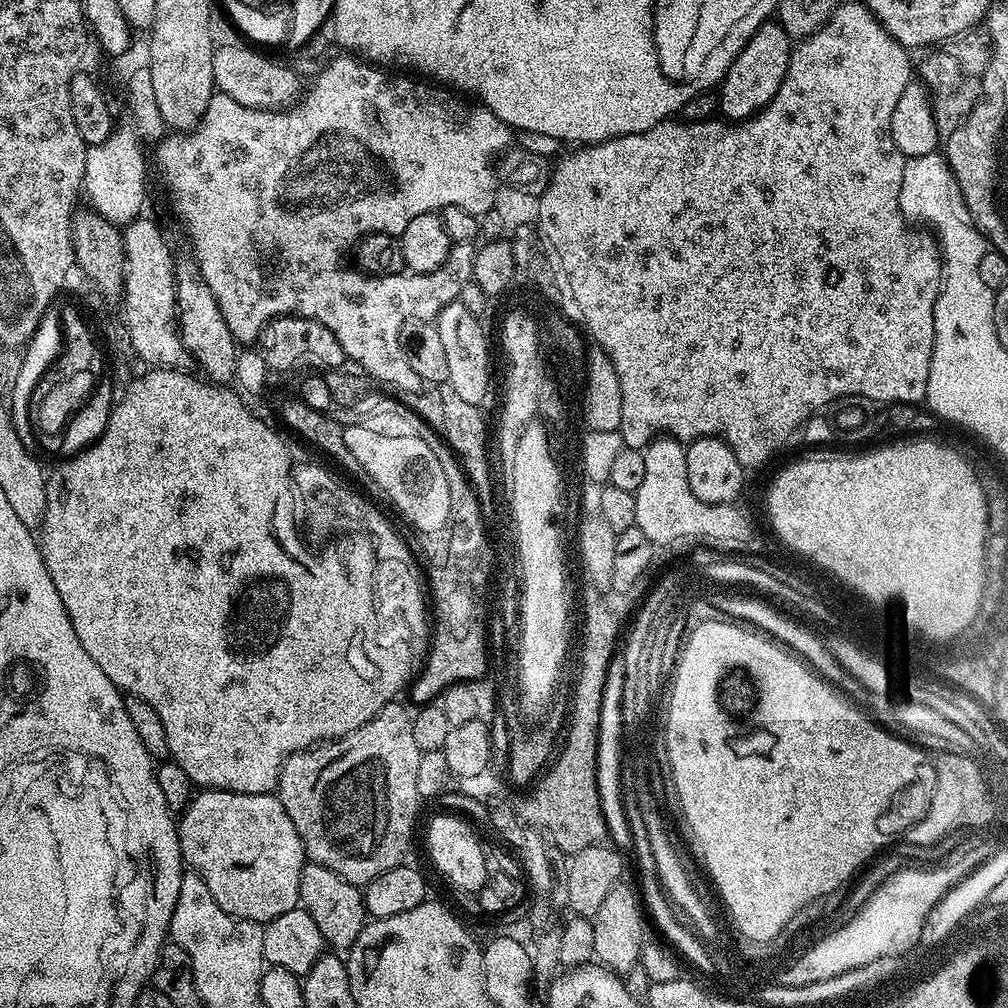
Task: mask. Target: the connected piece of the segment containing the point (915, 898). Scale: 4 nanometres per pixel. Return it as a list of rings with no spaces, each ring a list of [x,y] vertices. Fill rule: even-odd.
[[[905,866],[900,872],[893,874],[888,880],[882,882],[874,890],[869,900],[856,911],[850,922],[832,934],[827,934],[824,939],[817,941],[817,949],[812,949],[812,952],[808,953],[808,958],[803,963],[804,966],[796,974],[787,975],[786,979],[790,982],[795,980],[798,982],[832,980],[833,973],[844,972],[850,974],[854,970],[854,964],[859,964],[862,968],[862,963],[873,958],[873,956],[884,955],[884,952],[889,951],[899,951],[905,946],[911,948],[911,950],[915,949],[924,925],[928,922],[928,916],[932,913],[932,907],[958,883],[962,875],[961,869],[953,866],[932,867],[936,868]]]

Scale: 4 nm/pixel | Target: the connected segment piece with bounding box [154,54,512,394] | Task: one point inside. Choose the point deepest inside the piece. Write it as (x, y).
(272, 198)

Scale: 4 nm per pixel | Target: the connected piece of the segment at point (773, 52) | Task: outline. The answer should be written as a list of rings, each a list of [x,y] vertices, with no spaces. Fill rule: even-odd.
[[[766,22],[754,30],[754,34],[742,46],[738,58],[728,67],[728,72],[718,85],[720,98],[719,115],[728,122],[748,120],[778,94],[778,86],[782,86],[782,78],[786,78],[786,70],[790,66],[793,37],[786,34],[786,30],[779,22]]]

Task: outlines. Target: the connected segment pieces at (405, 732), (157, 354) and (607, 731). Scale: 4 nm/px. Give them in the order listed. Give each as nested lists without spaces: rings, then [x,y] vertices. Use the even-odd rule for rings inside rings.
[[[400,702],[388,704],[366,726],[358,726],[350,734],[288,756],[280,771],[278,795],[286,814],[290,814],[290,822],[294,822],[294,830],[298,830],[305,857],[357,886],[397,867],[408,852],[416,811],[422,805],[417,787],[420,756],[418,742],[414,742],[412,716]]]
[[[137,218],[123,225],[125,282],[119,319],[129,331],[136,356],[152,368],[192,372],[193,356],[180,338],[176,314],[176,269],[172,252],[152,220]]]
[[[618,650],[612,656],[610,666],[607,668],[607,678],[604,683],[603,700],[599,714],[598,790],[599,800],[602,802],[603,816],[606,818],[609,839],[617,849],[626,852],[633,849],[633,840],[625,816],[620,788],[620,764],[622,759],[620,742],[622,743],[623,739],[621,698],[624,682],[625,656],[623,651]]]

